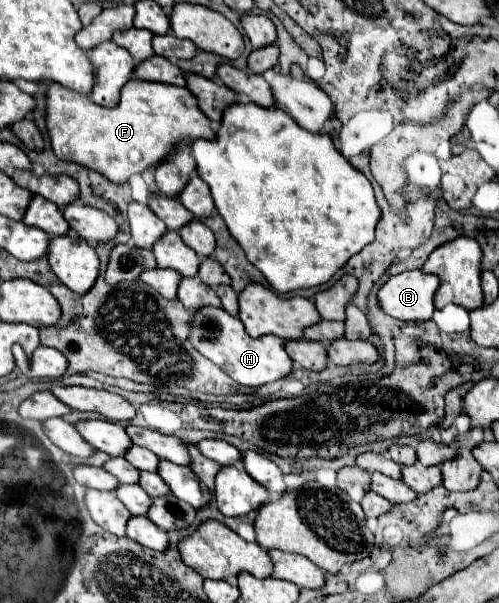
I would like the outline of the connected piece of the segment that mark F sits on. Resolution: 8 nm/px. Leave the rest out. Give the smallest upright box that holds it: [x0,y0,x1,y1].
[46,78,216,184]

